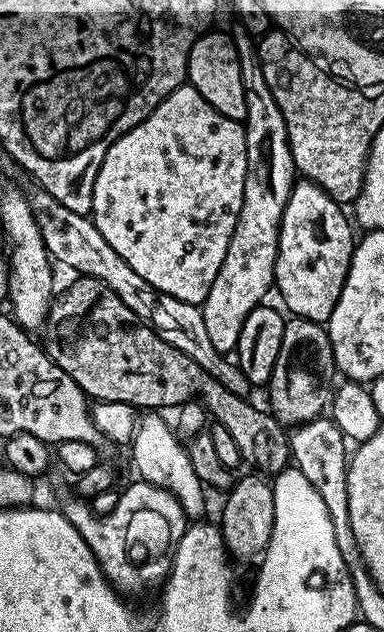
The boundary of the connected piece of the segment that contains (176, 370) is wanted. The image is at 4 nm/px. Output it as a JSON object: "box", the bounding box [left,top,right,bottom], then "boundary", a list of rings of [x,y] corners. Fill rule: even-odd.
{"box":[43,276,290,475],"boundary":[[[78,276],[54,296],[49,314],[45,317],[43,330],[43,348],[56,365],[63,367],[75,383],[84,391],[85,396],[93,401],[114,401],[127,403],[138,411],[166,411],[179,407],[184,401],[196,399],[202,406],[209,408],[209,413],[216,424],[227,427],[231,439],[239,446],[239,455],[247,466],[254,465],[254,470],[265,475],[276,475],[290,464],[289,433],[286,426],[273,418],[268,408],[252,405],[252,400],[233,395],[207,373],[203,367],[183,351],[177,350],[171,343],[164,342],[159,333],[136,317],[134,311],[123,303],[115,291],[109,290],[104,282],[96,277]]]}

